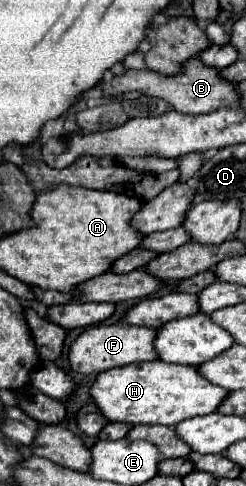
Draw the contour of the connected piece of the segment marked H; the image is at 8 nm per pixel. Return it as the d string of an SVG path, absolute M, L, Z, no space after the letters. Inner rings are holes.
M162 360L138 362L98 374L92 390L94 404L110 422L126 424L178 424L194 416L218 412L228 390L206 380L198 368L168 364Z

